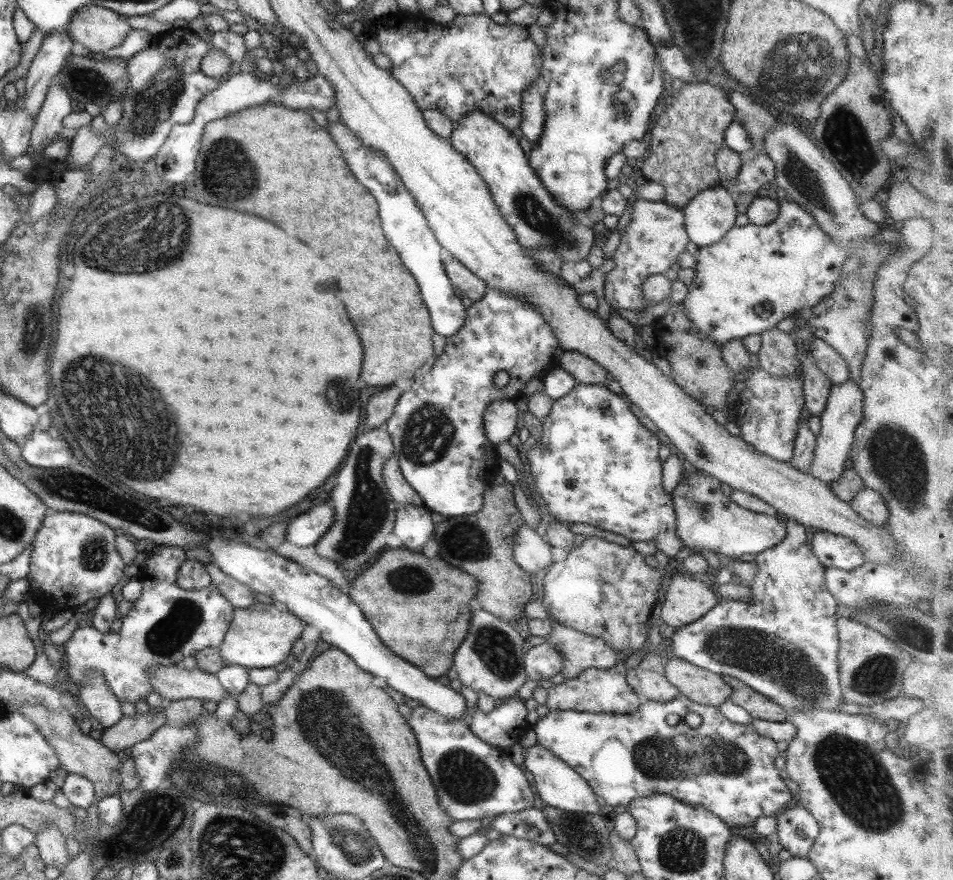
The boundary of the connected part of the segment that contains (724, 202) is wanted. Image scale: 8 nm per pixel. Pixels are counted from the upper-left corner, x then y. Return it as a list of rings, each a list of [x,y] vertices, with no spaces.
[[[719,186],[700,191],[683,208],[689,241],[700,248],[717,244],[738,218],[732,192]]]

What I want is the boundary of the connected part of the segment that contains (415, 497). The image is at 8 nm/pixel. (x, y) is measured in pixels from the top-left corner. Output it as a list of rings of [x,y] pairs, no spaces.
[[[392,457],[383,468],[383,481],[389,490],[391,497],[401,505],[422,506],[421,496],[411,487],[411,484],[404,478],[398,459]]]

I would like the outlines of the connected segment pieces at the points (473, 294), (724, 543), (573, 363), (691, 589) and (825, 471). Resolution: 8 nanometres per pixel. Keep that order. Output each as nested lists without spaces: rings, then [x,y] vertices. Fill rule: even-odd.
[[[453,258],[443,261],[443,263],[448,278],[459,295],[473,301],[478,301],[485,295],[487,284],[471,270],[468,270],[459,260]]]
[[[690,472],[688,478],[681,480],[671,493],[677,516],[676,532],[683,545],[694,552],[706,549],[740,557],[742,554],[757,555],[780,543],[786,536],[785,519],[740,508],[722,493],[721,483],[704,472]]]
[[[565,351],[557,359],[557,365],[569,372],[578,384],[601,385],[606,387],[608,371],[595,360],[578,351]]]
[[[681,570],[672,577],[662,604],[661,621],[672,630],[700,620],[720,602],[718,594],[703,581],[692,580],[684,574]]]
[[[852,379],[842,384],[833,384],[824,410],[818,415],[821,420],[821,432],[817,436],[817,448],[815,448],[814,460],[808,474],[821,480],[830,486],[845,469],[844,461],[849,458],[850,449],[854,444],[854,433],[858,423],[862,420],[864,400],[860,385]]]

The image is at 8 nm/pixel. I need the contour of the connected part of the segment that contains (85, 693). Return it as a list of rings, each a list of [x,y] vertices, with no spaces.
[[[89,672],[78,694],[95,726],[106,730],[116,725],[124,715],[119,698],[111,693],[99,674],[100,672]]]

